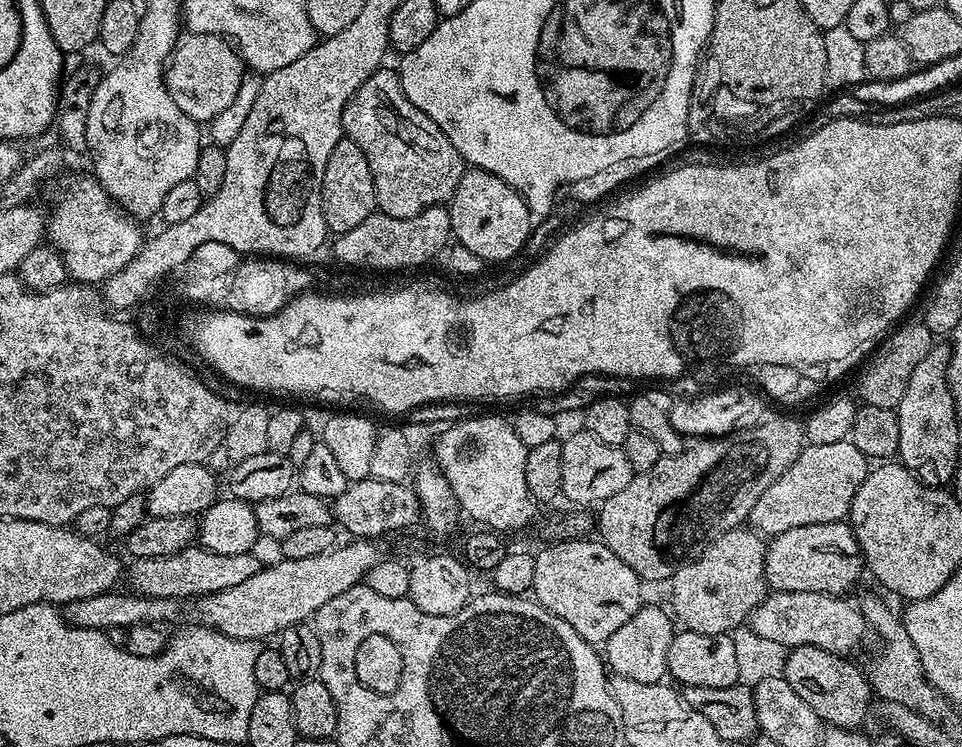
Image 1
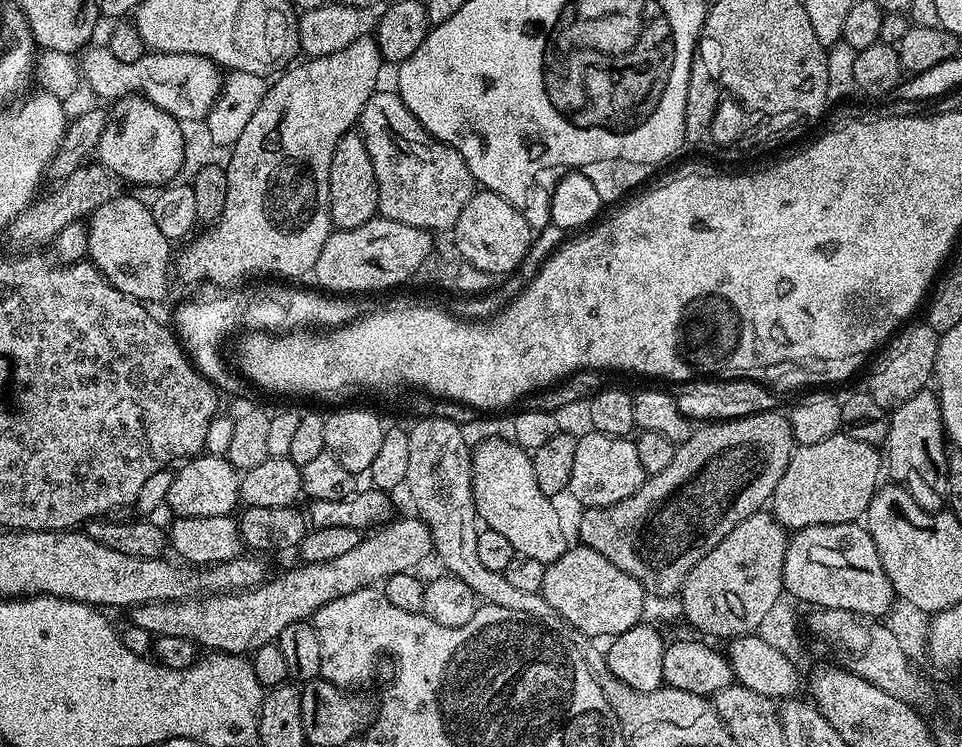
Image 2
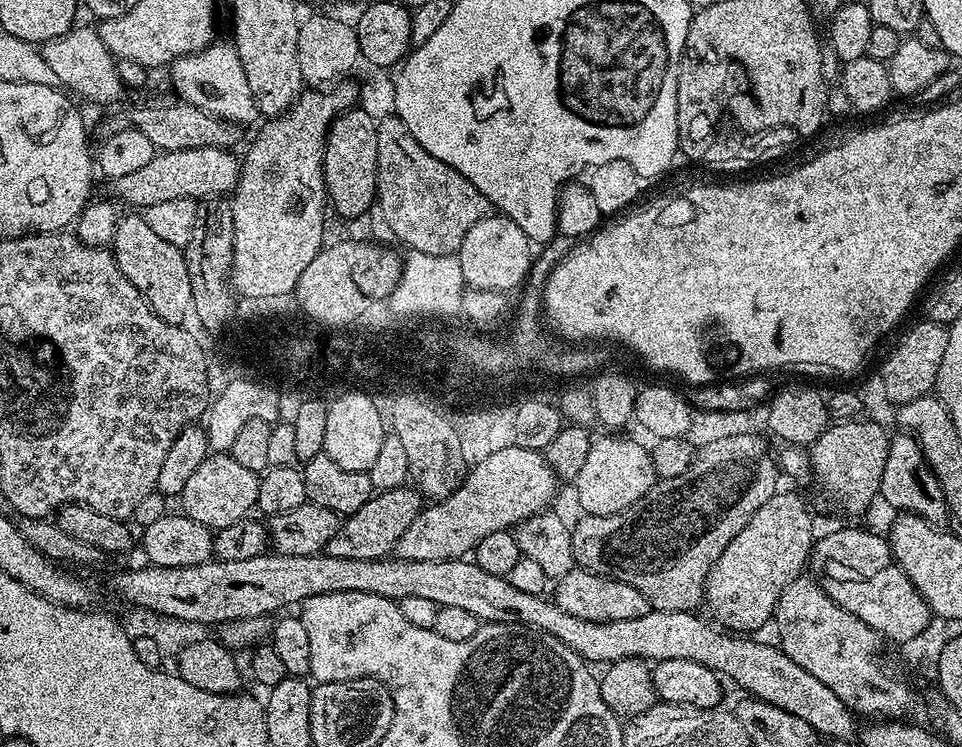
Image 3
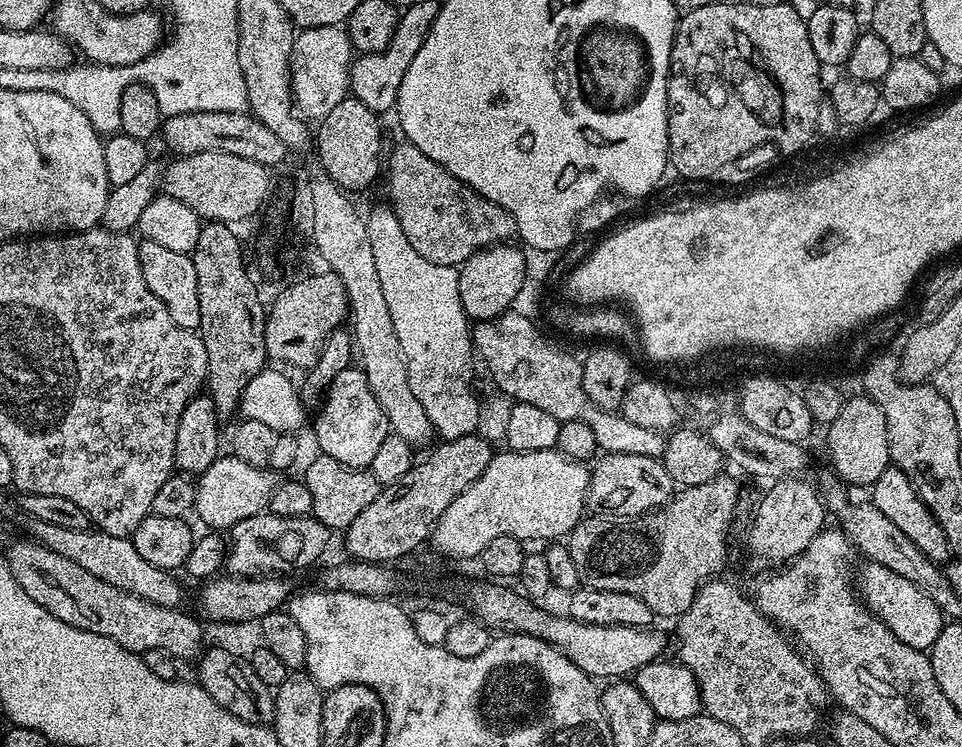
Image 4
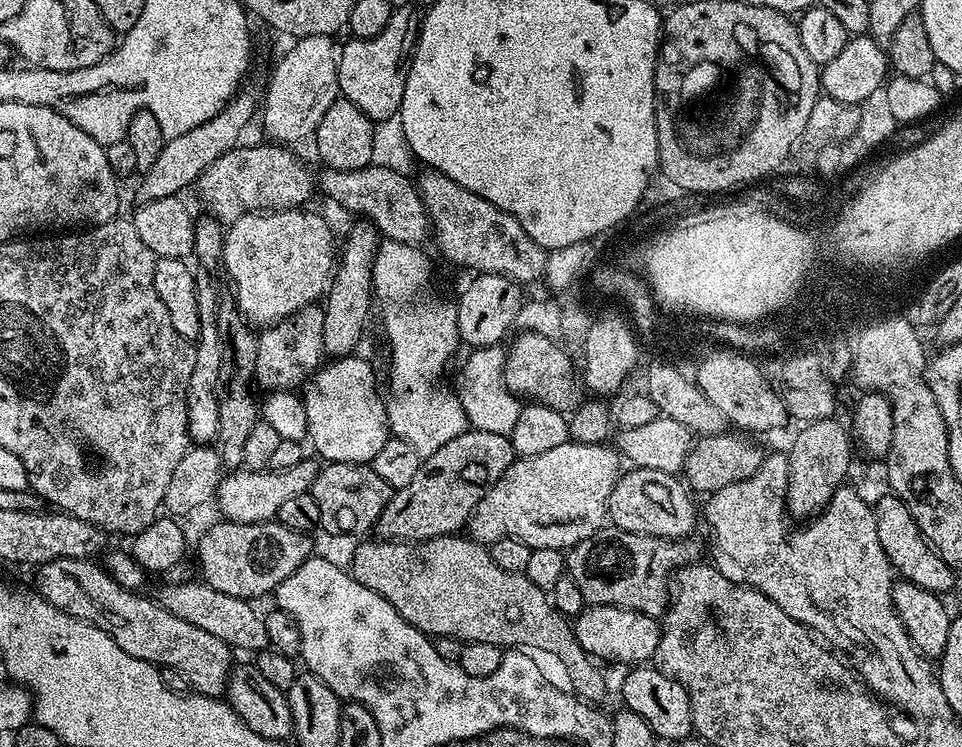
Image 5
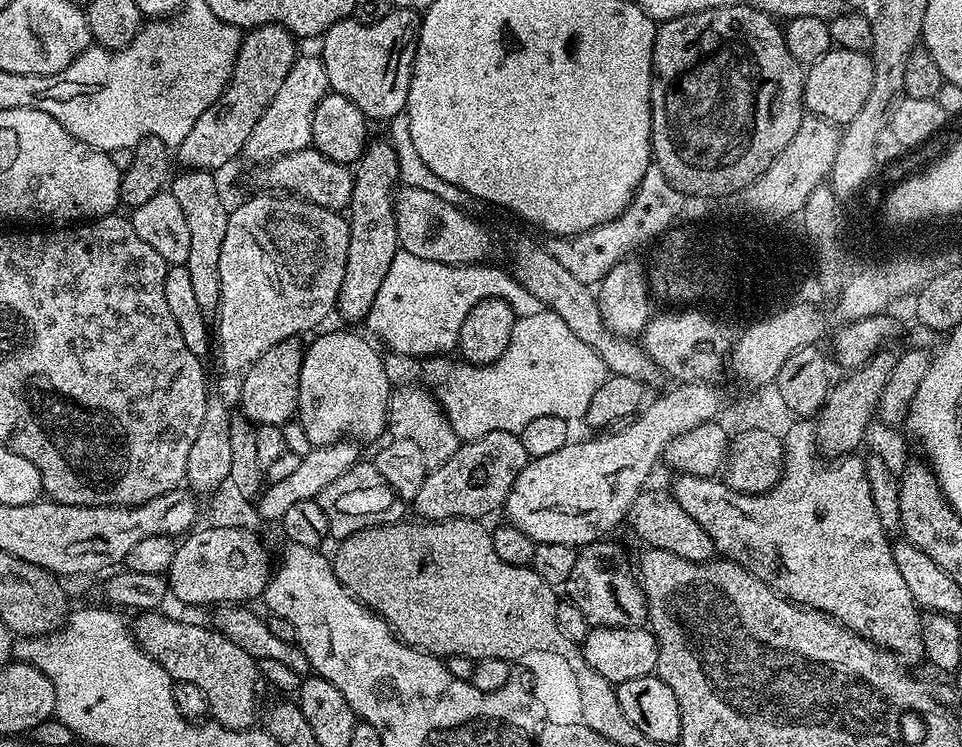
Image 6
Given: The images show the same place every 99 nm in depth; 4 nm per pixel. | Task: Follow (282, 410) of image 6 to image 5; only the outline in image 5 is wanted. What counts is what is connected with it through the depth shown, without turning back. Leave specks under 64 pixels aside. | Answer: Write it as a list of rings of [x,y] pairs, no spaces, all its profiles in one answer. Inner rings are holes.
[[[320,306],[303,308],[292,316],[286,316],[278,323],[265,327],[258,336],[258,358],[256,359],[255,383],[266,388],[269,393],[299,389],[299,384],[316,375],[316,369],[321,367],[325,359],[322,346],[322,322],[324,321],[324,309]]]

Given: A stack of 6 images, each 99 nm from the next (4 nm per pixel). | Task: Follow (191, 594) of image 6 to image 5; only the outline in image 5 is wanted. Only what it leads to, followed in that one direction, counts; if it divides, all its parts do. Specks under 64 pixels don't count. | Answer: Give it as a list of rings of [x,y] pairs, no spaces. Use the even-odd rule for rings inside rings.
[[[233,520],[217,522],[207,530],[200,543],[195,545],[196,560],[200,563],[198,576],[201,581],[214,590],[222,590],[222,594],[230,594],[234,598],[242,598],[249,602],[255,596],[275,593],[277,586],[302,562],[313,555],[311,535],[295,532],[279,522],[266,524],[236,524]]]

